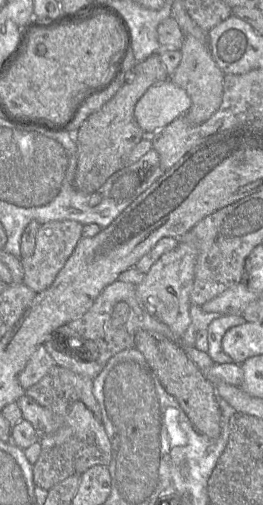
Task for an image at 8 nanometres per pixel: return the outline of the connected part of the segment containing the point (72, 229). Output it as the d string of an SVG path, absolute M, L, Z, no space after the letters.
M56 220L42 224L36 235L33 254L20 258L24 269L23 283L36 293L47 289L64 267L77 243L82 238L83 226L74 220Z

